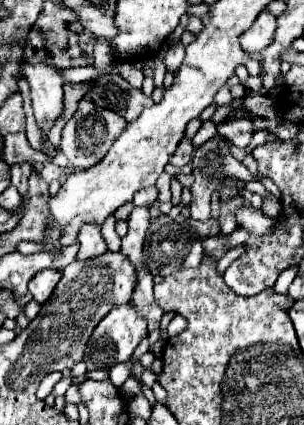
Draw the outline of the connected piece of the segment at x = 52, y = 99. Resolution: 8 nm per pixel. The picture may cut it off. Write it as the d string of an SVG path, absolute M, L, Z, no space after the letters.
M23 64L23 76L31 88L31 100L35 118L41 126L45 146L51 146L47 140L47 132L57 122L63 110L63 78L59 76L59 68L49 64Z

